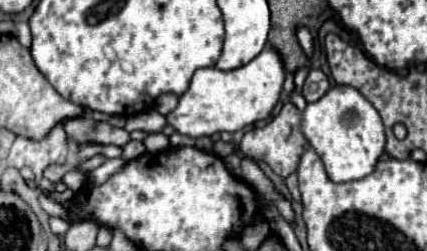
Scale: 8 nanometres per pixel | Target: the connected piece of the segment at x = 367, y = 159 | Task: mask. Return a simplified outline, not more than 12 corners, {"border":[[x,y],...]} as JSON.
{"border":[[354,87],[308,103],[302,133],[328,177],[370,175],[384,125]]}

